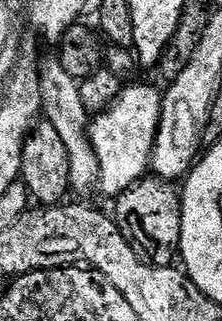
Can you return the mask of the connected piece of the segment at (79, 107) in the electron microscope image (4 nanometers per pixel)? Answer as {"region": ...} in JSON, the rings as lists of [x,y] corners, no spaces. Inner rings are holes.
{"region":[[[56,59],[43,60],[40,65],[40,95],[42,96],[42,113],[45,120],[56,127],[64,147],[68,147],[68,163],[70,164],[70,187],[76,194],[90,193],[97,190],[100,185],[102,172],[98,166],[98,156],[94,145],[90,141],[88,132],[88,114],[84,103],[80,99],[79,82],[64,71],[64,67]],[[87,120],[87,121],[86,121]]]}

